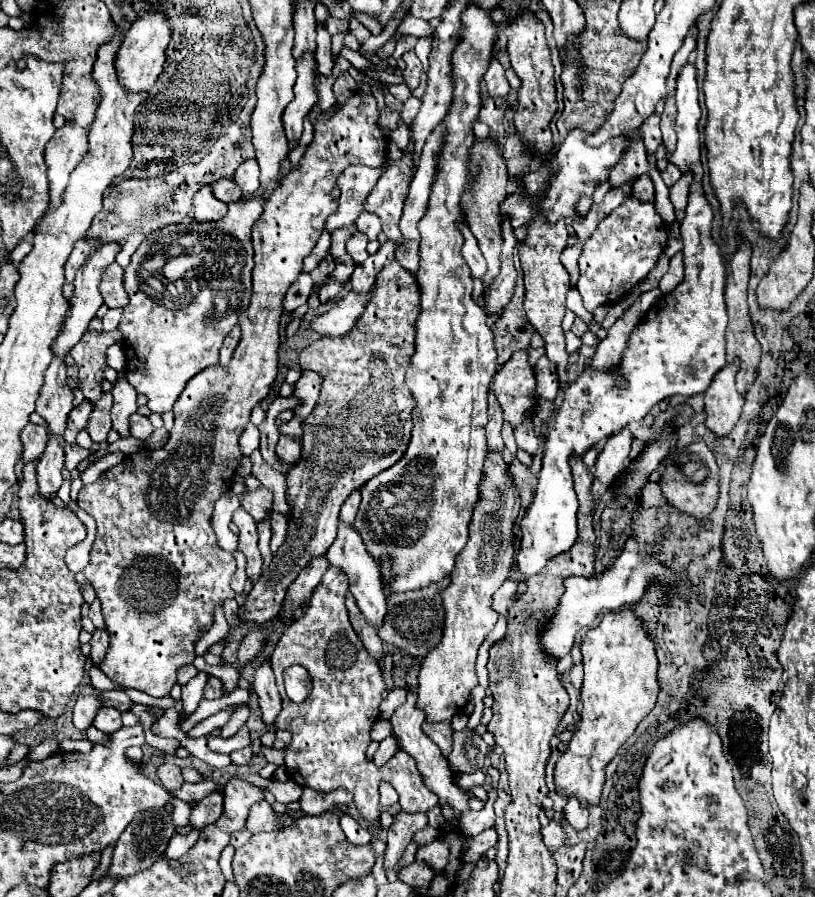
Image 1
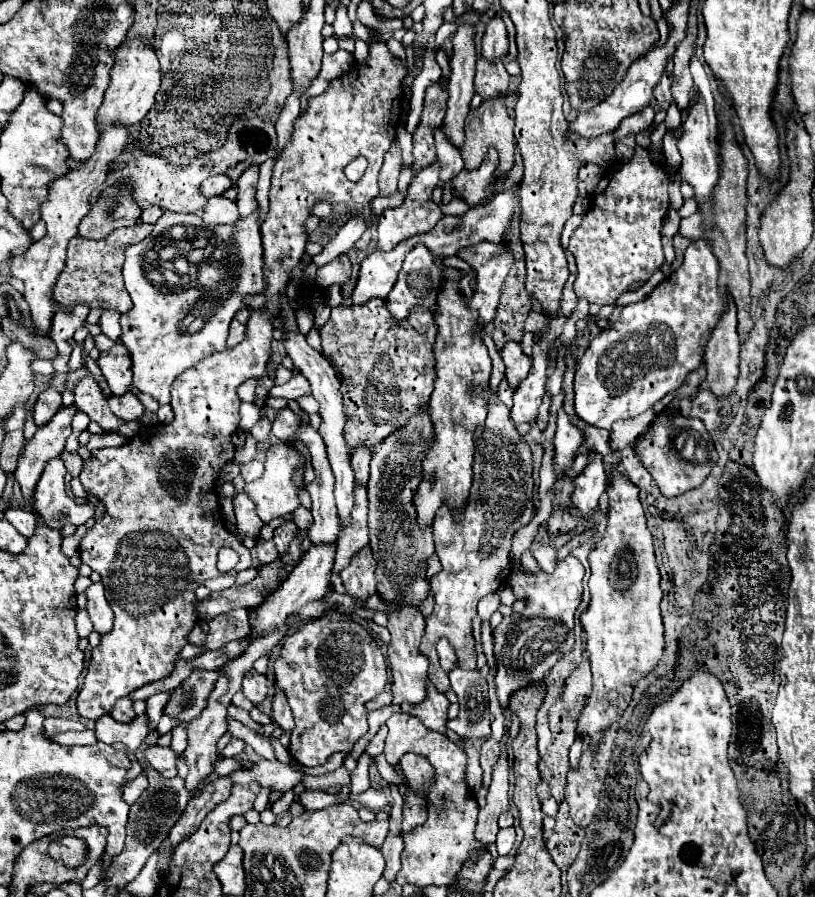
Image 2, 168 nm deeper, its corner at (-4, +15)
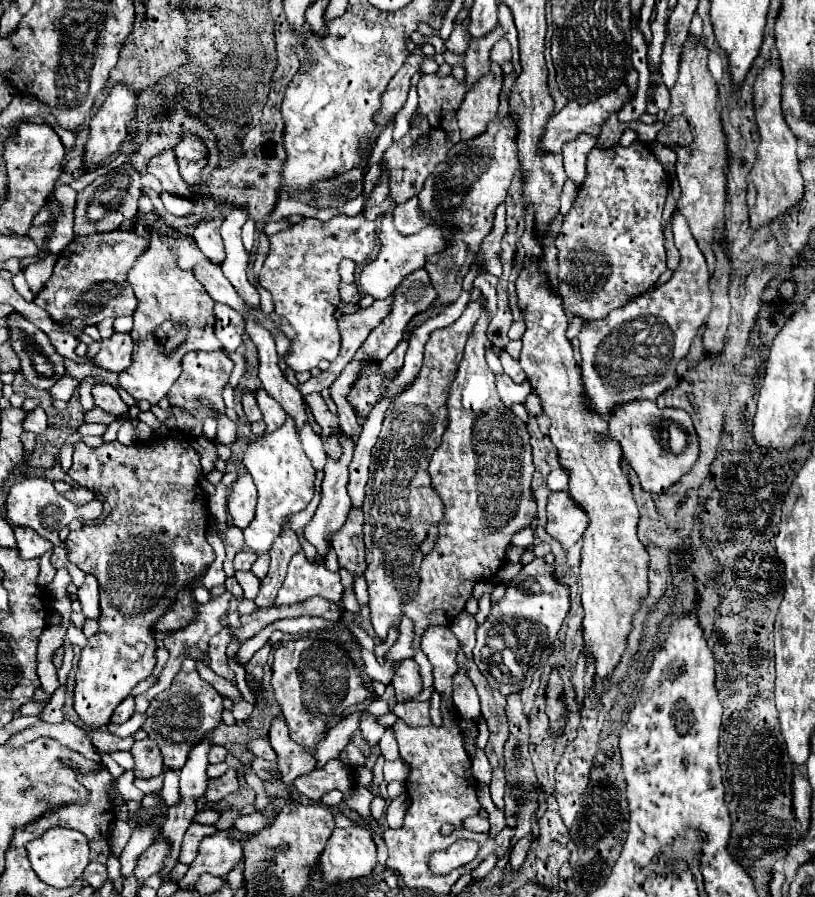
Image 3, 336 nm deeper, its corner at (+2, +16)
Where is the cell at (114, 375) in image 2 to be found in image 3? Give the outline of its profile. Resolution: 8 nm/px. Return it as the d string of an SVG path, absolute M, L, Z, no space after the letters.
M113 334L111 338L99 340L99 344L101 344L101 350L93 358L97 368L119 374L131 364L133 340L129 334Z

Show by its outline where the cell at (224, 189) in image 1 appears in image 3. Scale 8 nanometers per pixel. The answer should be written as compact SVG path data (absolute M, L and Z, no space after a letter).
M167 150L163 154L157 154L151 162L149 162L149 174L153 174L155 178L159 178L161 186L165 192L175 194L175 196L187 196L187 182L179 176L177 170L177 160L173 158L173 150Z

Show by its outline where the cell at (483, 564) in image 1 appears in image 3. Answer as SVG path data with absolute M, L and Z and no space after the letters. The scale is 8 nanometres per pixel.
M481 314L475 328L469 334L469 340L465 344L463 360L459 362L457 376L449 390L447 410L449 410L449 426L443 434L441 446L433 452L429 460L429 474L433 480L433 488L443 500L445 514L443 520L437 524L439 538L435 542L433 552L429 552L421 562L421 584L417 598L403 606L403 614L413 622L413 650L415 650L415 662L421 668L423 688L429 688L433 684L433 666L427 662L425 652L421 650L421 638L427 628L433 626L449 626L459 612L465 610L467 600L471 598L471 592L475 584L491 580L499 568L505 564L505 550L513 538L515 532L519 532L523 526L529 526L537 518L537 504L531 490L533 480L533 462L531 462L531 444L529 444L529 432L525 424L501 402L497 388L495 388L495 374L489 370L485 362L485 342L487 342L487 314Z

